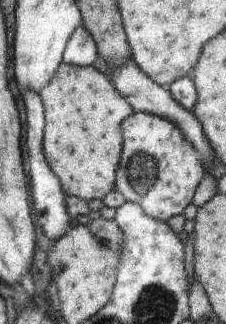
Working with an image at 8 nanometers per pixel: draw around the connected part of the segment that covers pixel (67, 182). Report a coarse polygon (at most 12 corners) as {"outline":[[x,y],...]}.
{"outline":[[94,66],[41,91],[43,153],[65,195],[115,187],[134,111]]}

